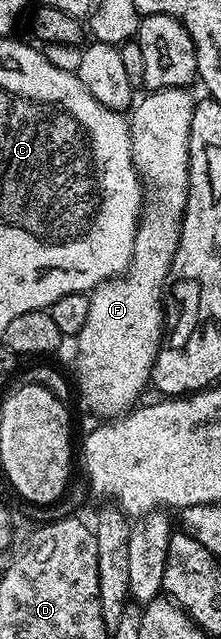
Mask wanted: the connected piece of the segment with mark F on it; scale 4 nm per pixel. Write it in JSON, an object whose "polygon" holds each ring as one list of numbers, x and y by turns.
{"polygon":[[166,88,165,90,157,90,156,92,148,91,147,96,143,96,134,101,133,107,129,112,129,123,131,125,131,157,135,163,135,168,139,171,140,177,149,185,149,203,144,207,137,226,137,234,133,238,133,254,131,255,131,264,126,272,121,276,116,276,111,280,106,280,104,284,99,284,92,292,89,293,91,301,89,302,89,314,85,314,85,322,81,326,78,336,74,337,73,344,79,351,79,357,75,360,75,368,79,371,79,384,77,380,77,392,83,395,83,400,96,412,97,415,103,416,99,418,116,419,136,405,136,400,143,392,145,386,150,383,153,362,159,352,162,335,165,331,165,308,163,305,163,297,165,294,167,275,171,269,173,262,173,254,179,245,181,238,181,226,183,225,183,215,185,214,185,206,187,205,187,191,189,190,189,162,191,155,189,154,189,130,193,122,193,110,197,103,196,97,190,96,187,88]]}

